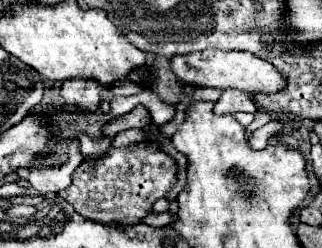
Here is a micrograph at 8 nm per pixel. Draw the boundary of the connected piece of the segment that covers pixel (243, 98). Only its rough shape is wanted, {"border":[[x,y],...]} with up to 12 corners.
{"border":[[222,90],[214,114],[256,112],[250,94]]}

